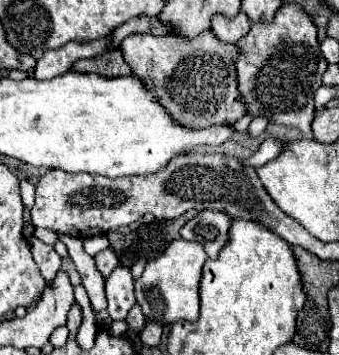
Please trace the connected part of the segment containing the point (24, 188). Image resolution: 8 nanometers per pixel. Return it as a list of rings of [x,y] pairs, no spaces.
[[[27,179],[21,181],[21,197],[23,197],[25,207],[31,209],[33,207],[33,201],[35,201],[35,187]]]

